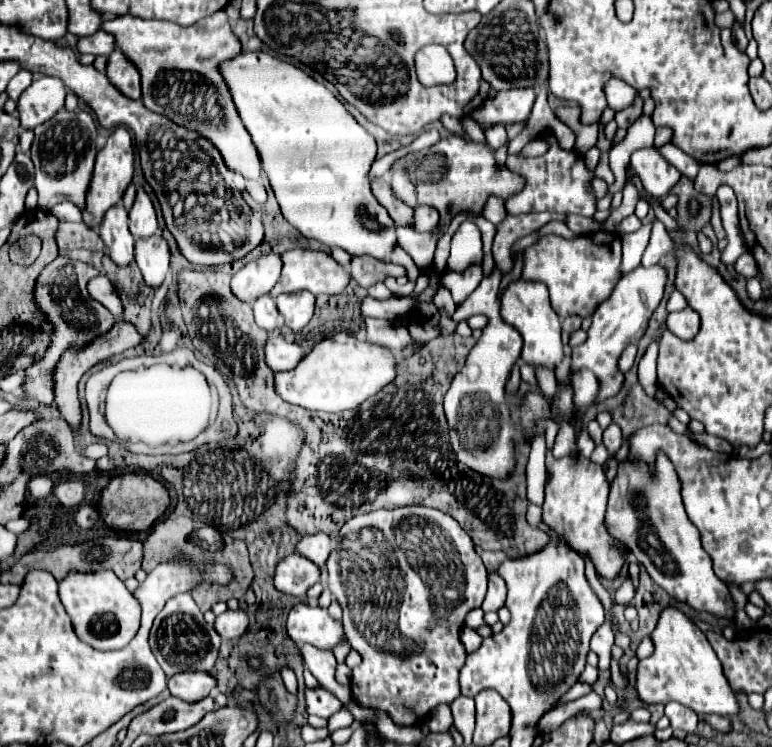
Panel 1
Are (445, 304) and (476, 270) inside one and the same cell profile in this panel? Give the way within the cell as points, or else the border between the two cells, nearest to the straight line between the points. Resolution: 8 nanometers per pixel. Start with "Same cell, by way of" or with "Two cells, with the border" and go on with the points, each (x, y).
Two cells, with the border (440, 285), (444, 286), (444, 288), (448, 290), (448, 292), (451, 292), (453, 301), (458, 306)

